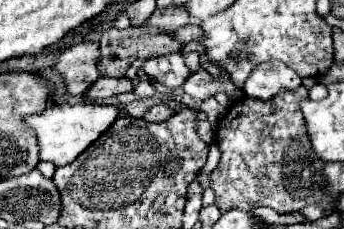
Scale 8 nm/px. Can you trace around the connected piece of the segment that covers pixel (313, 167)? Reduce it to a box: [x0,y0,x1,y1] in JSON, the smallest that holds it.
[212,87,324,213]

